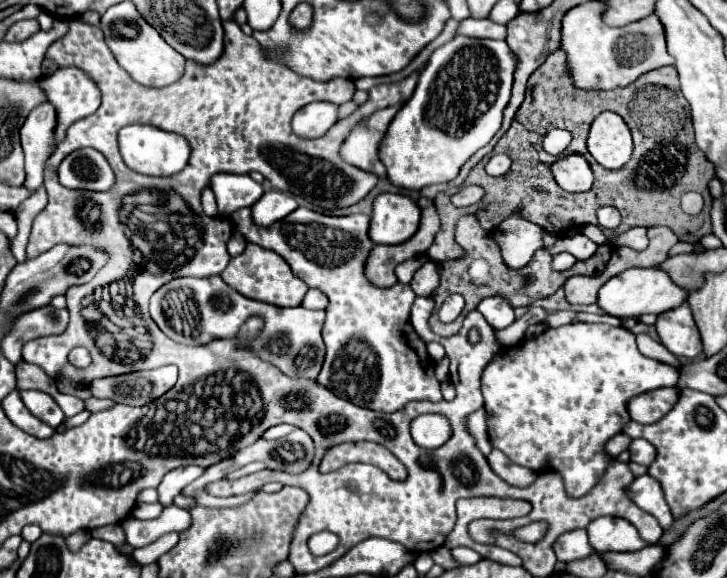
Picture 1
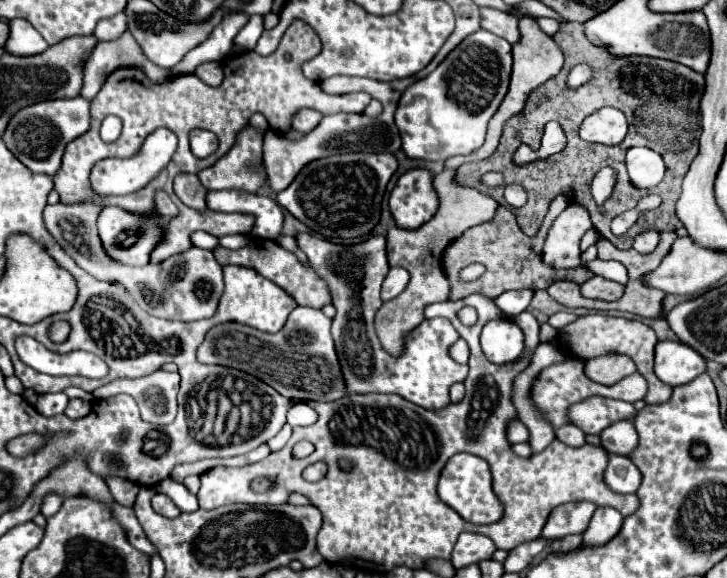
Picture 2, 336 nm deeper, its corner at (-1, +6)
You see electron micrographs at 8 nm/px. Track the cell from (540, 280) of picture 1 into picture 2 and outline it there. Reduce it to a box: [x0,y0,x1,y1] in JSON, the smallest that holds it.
[443,196,593,300]

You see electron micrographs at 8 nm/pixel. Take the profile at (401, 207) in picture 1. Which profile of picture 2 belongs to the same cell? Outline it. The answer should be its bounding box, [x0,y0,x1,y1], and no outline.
[389,168,437,230]

